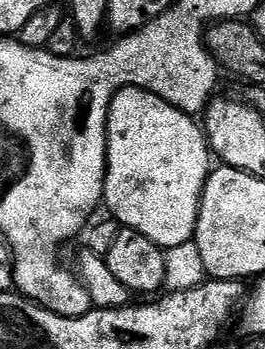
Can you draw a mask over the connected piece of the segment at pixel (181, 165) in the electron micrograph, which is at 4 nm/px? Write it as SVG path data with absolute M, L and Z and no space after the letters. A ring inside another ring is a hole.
M121 89L111 100L107 116L107 178L103 201L122 228L141 231L164 251L192 240L199 221L203 188L213 168L213 154L194 116L182 113L149 89Z

